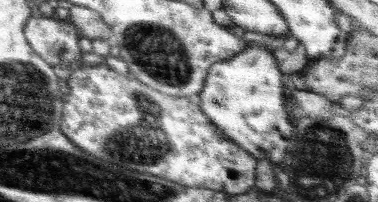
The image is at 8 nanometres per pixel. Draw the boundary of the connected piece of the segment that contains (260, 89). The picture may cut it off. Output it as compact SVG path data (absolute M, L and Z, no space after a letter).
M259 43L246 44L243 51L212 64L203 90L194 98L211 124L221 129L227 139L257 160L267 157L275 168L282 167L285 154L295 139L295 127L289 121L285 106L288 92L281 82L283 74L277 58L276 51Z

